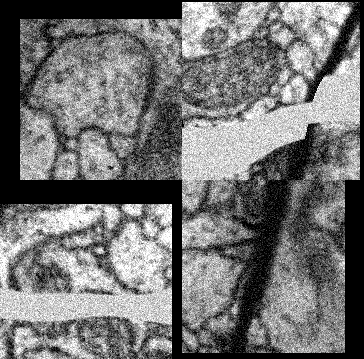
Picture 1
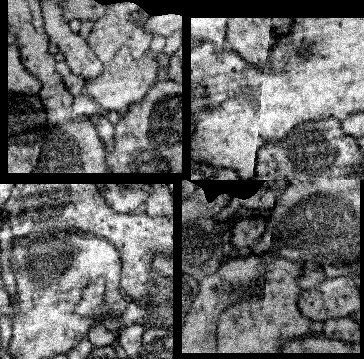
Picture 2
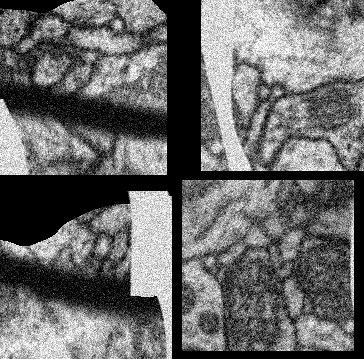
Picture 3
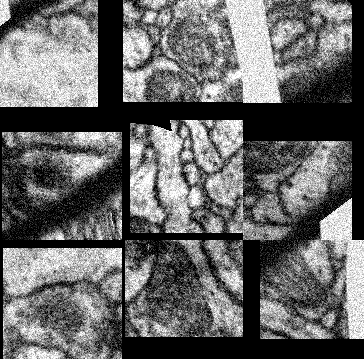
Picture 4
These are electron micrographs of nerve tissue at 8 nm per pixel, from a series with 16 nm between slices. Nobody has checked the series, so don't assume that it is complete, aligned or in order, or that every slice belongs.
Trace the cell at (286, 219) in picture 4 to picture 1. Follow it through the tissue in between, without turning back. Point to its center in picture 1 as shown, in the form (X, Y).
(23, 338)

